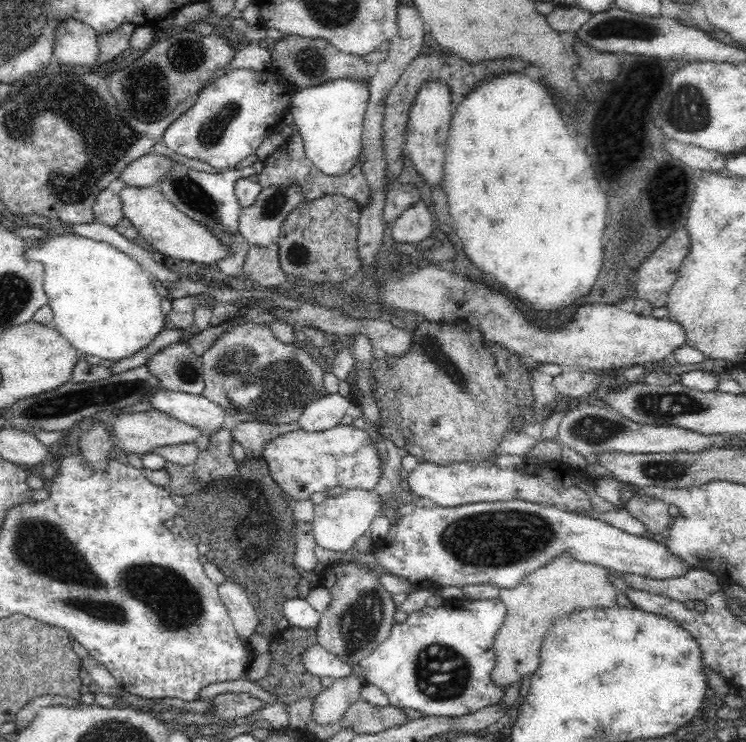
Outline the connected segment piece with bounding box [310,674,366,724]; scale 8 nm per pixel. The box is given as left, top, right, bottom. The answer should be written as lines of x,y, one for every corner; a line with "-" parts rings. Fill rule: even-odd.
350,674
344,679
334,679
330,688
322,690
313,698
311,720
318,724
336,724
354,702
361,699
365,680

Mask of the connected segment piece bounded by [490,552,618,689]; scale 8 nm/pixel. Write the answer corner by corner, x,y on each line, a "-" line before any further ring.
566,552
556,557
552,563
537,568
532,574
529,574
526,576
526,578
522,578
522,580
520,580
518,583
518,586
515,586
514,588
499,589
498,598
500,598
501,601
506,605
507,614
502,626
500,626
498,634
495,634
494,636
494,642
491,643
491,648
494,649
494,668
491,671
491,684
498,689
507,689
510,684
514,684
520,679
529,679
538,668
538,664
540,662
540,653
538,653
538,650
542,648
542,640
544,639
544,636
546,636
546,628
550,626
550,622
554,622
554,618
562,618
562,614
570,614
571,611
576,610
590,610
590,608
599,607
618,607
618,603
616,603
616,596
618,596
618,592
610,581
610,572
608,572
608,569
605,569
602,566
580,562
570,557
570,553

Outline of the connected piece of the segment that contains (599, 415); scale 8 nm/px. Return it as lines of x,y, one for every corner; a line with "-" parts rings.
580,405
562,418
557,438
563,445
572,448
584,459
595,458
595,455
618,452
621,454
676,454
698,453
712,450
708,436
696,431
682,430
670,424
640,424
626,419
620,412
610,408

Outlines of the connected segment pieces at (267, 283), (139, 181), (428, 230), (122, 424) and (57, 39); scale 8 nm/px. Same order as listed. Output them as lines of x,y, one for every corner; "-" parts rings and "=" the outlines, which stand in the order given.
276,242
266,248
252,246
244,259
242,272
245,274
245,280
255,287
278,289
278,284
286,284
286,273
279,263
=
148,153
130,162
118,176
122,187
146,188
160,182
163,176
170,170
172,163
170,157
159,153
=
423,201
414,203
392,222
392,236
396,242
418,243
437,230
438,221
=
150,410
135,414
126,414
116,417
118,420
112,424
112,434
114,434
113,448
118,448
122,452
132,452
135,456
155,453
156,450
165,446
176,446
178,444
188,444
195,442
197,438
203,436
198,428
179,422
176,417
168,414
=
66,18
54,30
53,65
95,68
99,58
96,31
76,18

